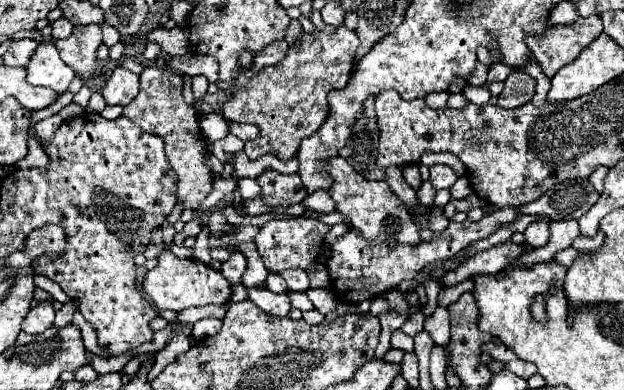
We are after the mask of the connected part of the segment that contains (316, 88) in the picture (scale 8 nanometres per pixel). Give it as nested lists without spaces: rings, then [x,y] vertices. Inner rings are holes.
[[[327,25],[313,33],[301,33],[299,39],[289,47],[283,61],[271,67],[263,67],[221,107],[223,115],[237,123],[253,123],[259,127],[259,135],[245,141],[245,153],[249,159],[259,159],[273,153],[279,159],[291,159],[297,155],[299,145],[305,137],[311,137],[327,119],[329,103],[327,95],[333,89],[347,85],[359,37],[355,31]]]

